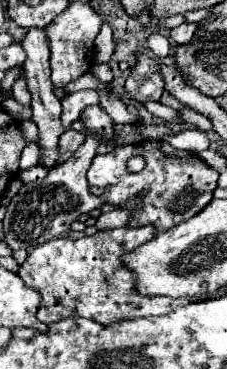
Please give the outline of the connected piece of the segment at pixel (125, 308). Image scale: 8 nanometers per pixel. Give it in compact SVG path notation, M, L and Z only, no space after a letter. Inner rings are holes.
M142 226L142 228L116 228L116 230L106 230L106 232L96 232L92 236L82 236L78 240L68 240L68 238L54 238L38 248L34 248L26 262L20 266L18 274L24 280L26 286L32 286L40 292L42 302L40 302L40 310L38 310L38 320L44 324L52 324L58 322L62 318L68 316L82 316L82 318L90 318L98 324L112 324L118 320L130 320L130 318L138 318L138 316L154 316L154 314L166 314L170 312L174 306L180 304L188 304L192 300L204 300L210 296L202 296L202 298L146 298L146 296L138 296L134 292L134 276L130 270L126 270L120 262L122 254L132 252L134 248L138 248L140 244L148 242L150 238L156 236L156 230L150 226Z

